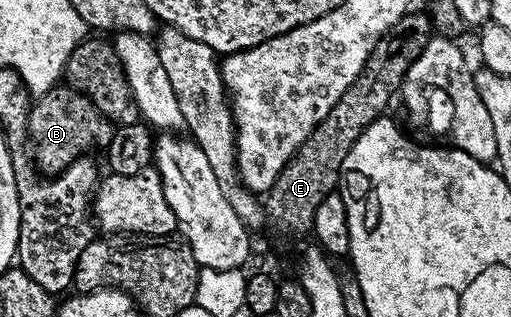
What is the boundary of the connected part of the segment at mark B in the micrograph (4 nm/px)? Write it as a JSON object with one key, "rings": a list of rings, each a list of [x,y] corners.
{"rings":[[[67,85],[51,87],[39,96],[28,109],[30,155],[45,176],[55,177],[65,171],[75,159],[91,156],[91,151],[106,149],[116,127],[90,101],[83,91]]]}

